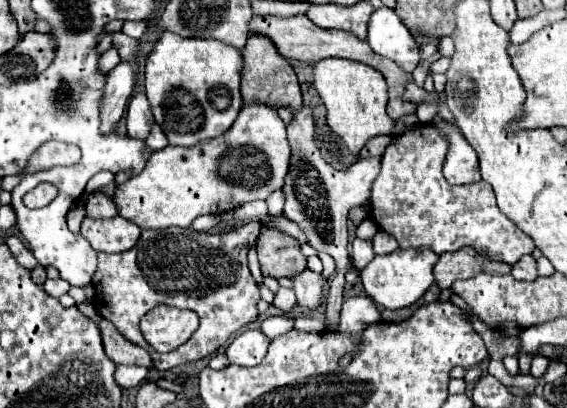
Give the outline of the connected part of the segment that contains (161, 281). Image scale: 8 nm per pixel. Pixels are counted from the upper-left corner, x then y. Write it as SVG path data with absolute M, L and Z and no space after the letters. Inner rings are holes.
M249 222L245 226L239 226L239 228L231 230L229 234L223 234L223 236L211 236L211 234L201 236L201 232L195 232L193 228L145 230L145 232L141 232L139 242L131 250L121 252L121 254L105 254L105 252L97 254L97 270L93 274L93 288L95 288L93 306L103 318L113 322L115 328L129 342L145 348L151 354L153 366L157 370L169 370L169 368L175 368L175 366L179 366L183 362L211 356L219 346L223 346L227 342L227 338L231 334L235 334L245 324L253 322L257 318L257 314L259 314L257 308L255 308L255 304L259 300L259 288L257 288L257 282L253 280L249 268L247 268L247 250L249 250L251 244L255 244L259 232L261 232L261 222ZM215 286L221 286L221 298L201 298L201 296L197 296L197 292L211 290ZM159 302L169 304L169 306L189 308L189 310L197 312L197 316L201 320L201 324L195 330L193 338L187 340L177 350L167 352L167 354L157 354L155 350L151 350L151 346L145 342L145 338L143 338L143 334L139 330L141 316L147 314L147 310L157 306Z

